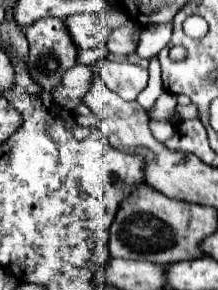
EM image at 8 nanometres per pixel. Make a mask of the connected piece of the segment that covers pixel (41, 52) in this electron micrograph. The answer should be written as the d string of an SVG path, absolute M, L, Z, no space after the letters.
M42 18L30 26L22 26L20 30L26 36L30 48L28 54L30 78L42 88L42 92L52 92L62 84L62 76L66 74L66 70L70 70L76 64L78 50L74 48L70 36L66 36L66 28L62 28L60 18Z

